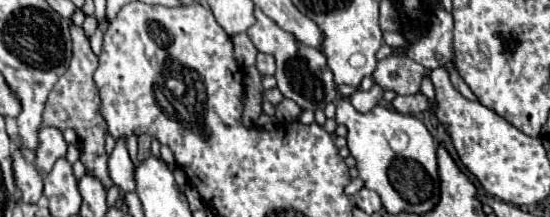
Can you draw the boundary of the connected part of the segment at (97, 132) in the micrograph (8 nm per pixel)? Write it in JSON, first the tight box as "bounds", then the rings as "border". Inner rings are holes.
{"bounds":[43,24,113,188],"border":[[[71,24],[71,36],[73,36],[71,66],[59,78],[59,82],[55,84],[55,88],[49,94],[47,108],[43,114],[43,126],[57,126],[59,130],[75,128],[77,136],[83,140],[81,162],[85,164],[87,170],[93,170],[93,174],[97,174],[97,178],[101,178],[101,182],[105,182],[105,188],[109,188],[113,182],[109,182],[109,172],[107,172],[107,152],[105,152],[107,124],[105,124],[105,118],[101,116],[99,88],[95,86],[95,80],[93,80],[93,72],[97,70],[99,62],[89,46],[89,40],[87,40],[83,28]]]}

